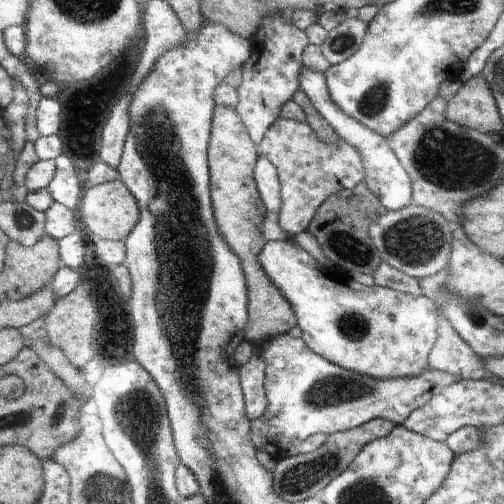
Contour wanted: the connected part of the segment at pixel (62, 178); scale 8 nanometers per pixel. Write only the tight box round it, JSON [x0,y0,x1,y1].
[47,152,83,213]

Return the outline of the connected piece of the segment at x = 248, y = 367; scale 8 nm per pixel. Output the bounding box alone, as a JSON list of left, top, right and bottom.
[239,334,277,420]

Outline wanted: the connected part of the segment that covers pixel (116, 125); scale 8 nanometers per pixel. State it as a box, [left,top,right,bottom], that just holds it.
[98,100,130,170]

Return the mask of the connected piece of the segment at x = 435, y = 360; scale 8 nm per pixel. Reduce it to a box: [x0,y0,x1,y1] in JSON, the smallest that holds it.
[429,312,485,380]

